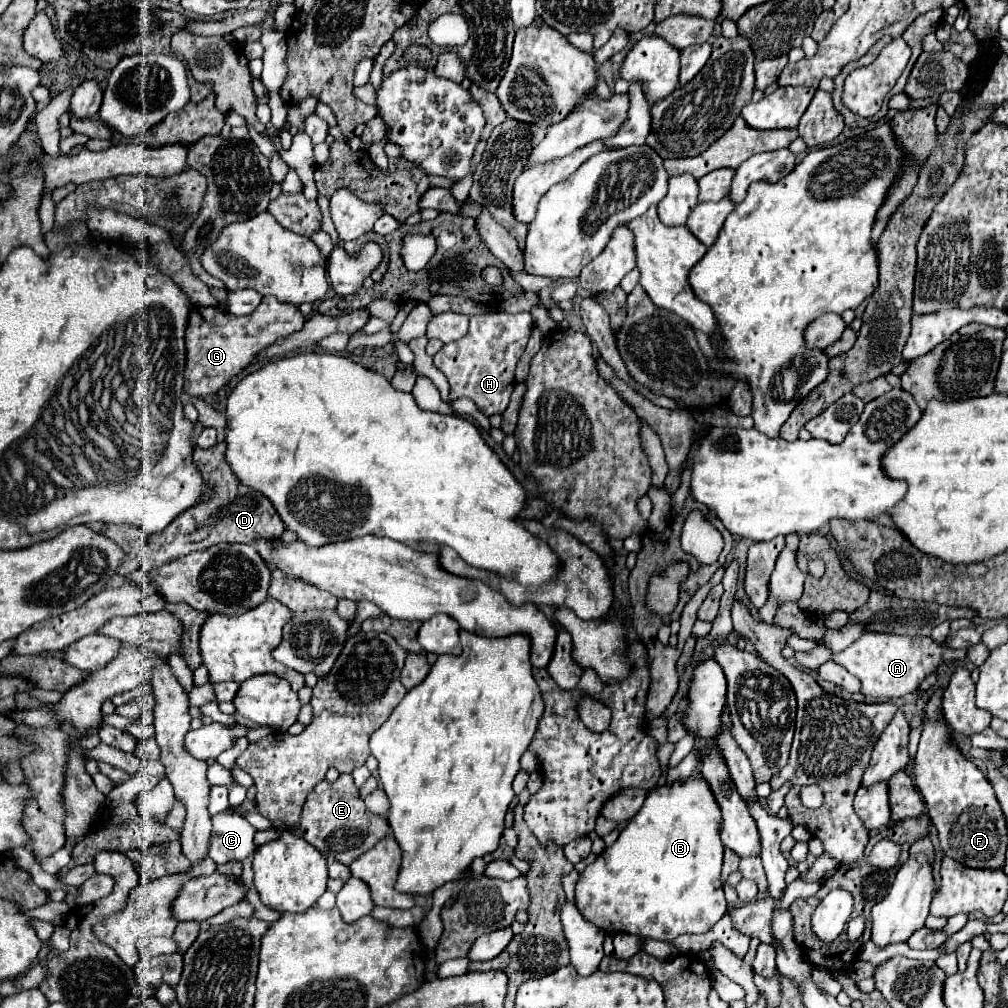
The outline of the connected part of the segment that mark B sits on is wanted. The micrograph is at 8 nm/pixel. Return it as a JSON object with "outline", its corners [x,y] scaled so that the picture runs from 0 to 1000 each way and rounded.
{"outline":[[[688,769],[666,781],[658,779],[644,785],[638,801],[614,826],[612,834],[574,868],[570,880],[570,898],[574,906],[594,922],[610,922],[654,934],[668,934],[678,926],[703,924],[721,904],[715,880],[719,840],[711,828],[713,813],[715,805],[711,805],[707,787],[703,787],[703,779],[695,775],[695,769]]]}

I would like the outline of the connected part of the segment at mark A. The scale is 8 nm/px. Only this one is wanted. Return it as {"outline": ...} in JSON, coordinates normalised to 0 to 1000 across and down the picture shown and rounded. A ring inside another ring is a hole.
{"outline":[[[858,628],[844,642],[840,642],[838,646],[834,646],[832,650],[826,650],[826,656],[832,658],[832,660],[836,660],[844,670],[852,672],[852,676],[854,676],[854,688],[856,689],[870,691],[870,693],[888,693],[888,691],[896,691],[900,688],[906,688],[906,684],[910,684],[910,680],[926,664],[930,664],[936,656],[939,656],[939,654],[957,654],[957,652],[959,652],[957,646],[945,646],[945,648],[941,648],[941,644],[938,640],[928,638],[924,632],[896,632],[896,630],[886,630],[886,628]]]}

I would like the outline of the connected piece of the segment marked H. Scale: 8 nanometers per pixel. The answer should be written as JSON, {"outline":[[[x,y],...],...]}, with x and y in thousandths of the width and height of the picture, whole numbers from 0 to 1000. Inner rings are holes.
{"outline":[[[485,311],[467,314],[463,332],[455,338],[439,342],[439,346],[430,354],[432,364],[443,374],[447,382],[449,396],[463,394],[479,412],[497,412],[509,390],[511,362],[523,344],[527,326],[529,316],[525,311]]]}

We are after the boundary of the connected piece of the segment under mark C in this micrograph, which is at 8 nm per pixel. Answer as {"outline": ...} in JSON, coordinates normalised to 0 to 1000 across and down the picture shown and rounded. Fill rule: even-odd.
{"outline":[[[223,803],[211,811],[211,822],[207,832],[207,850],[221,858],[225,854],[241,854],[247,846],[253,844],[251,828],[253,820],[249,820],[239,807],[231,803]]]}

